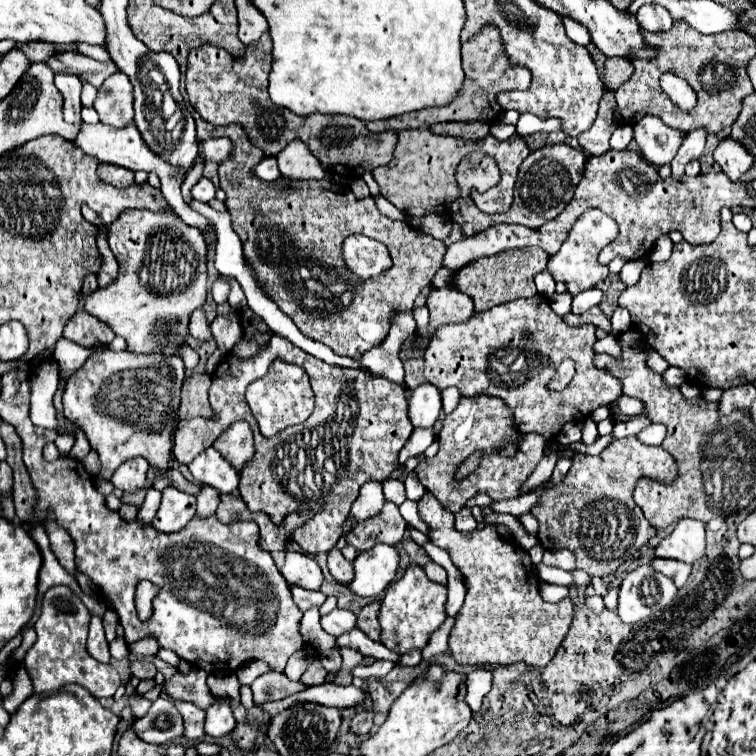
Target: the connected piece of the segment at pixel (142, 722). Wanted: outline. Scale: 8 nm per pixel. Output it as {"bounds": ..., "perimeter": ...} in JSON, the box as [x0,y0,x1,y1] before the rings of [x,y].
{"bounds":[134,694,184,744],"perimeter":[[[162,694],[156,702],[152,702],[146,716],[138,718],[134,724],[134,732],[140,740],[148,744],[172,744],[174,740],[182,740],[184,726],[182,716],[174,706],[174,700]]]}

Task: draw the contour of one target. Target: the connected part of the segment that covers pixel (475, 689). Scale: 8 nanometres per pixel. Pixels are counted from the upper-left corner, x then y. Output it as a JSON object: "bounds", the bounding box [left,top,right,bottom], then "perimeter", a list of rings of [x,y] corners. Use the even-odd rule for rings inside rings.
{"bounds":[466,668,492,712],"perimeter":[[[476,668],[468,674],[466,680],[468,694],[466,694],[466,704],[472,708],[472,712],[478,712],[482,706],[482,698],[490,692],[492,686],[492,672],[484,668]]]}

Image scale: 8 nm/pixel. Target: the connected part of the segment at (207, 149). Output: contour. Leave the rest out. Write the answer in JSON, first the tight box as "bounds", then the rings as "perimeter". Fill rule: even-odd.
{"bounds":[198,138,232,162],"perimeter":[[[212,138],[212,140],[200,140],[198,142],[198,154],[202,160],[214,160],[214,162],[220,162],[220,160],[226,160],[230,156],[230,150],[232,150],[232,144],[228,138]]]}

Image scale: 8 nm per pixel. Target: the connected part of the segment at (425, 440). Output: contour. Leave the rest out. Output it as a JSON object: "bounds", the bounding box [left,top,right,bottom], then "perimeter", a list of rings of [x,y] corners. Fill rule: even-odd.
{"bounds":[398,428,434,466],"perimeter":[[[414,428],[412,436],[408,438],[408,442],[404,444],[404,448],[400,450],[398,456],[398,466],[404,466],[408,458],[422,454],[430,444],[434,442],[434,428]]]}

